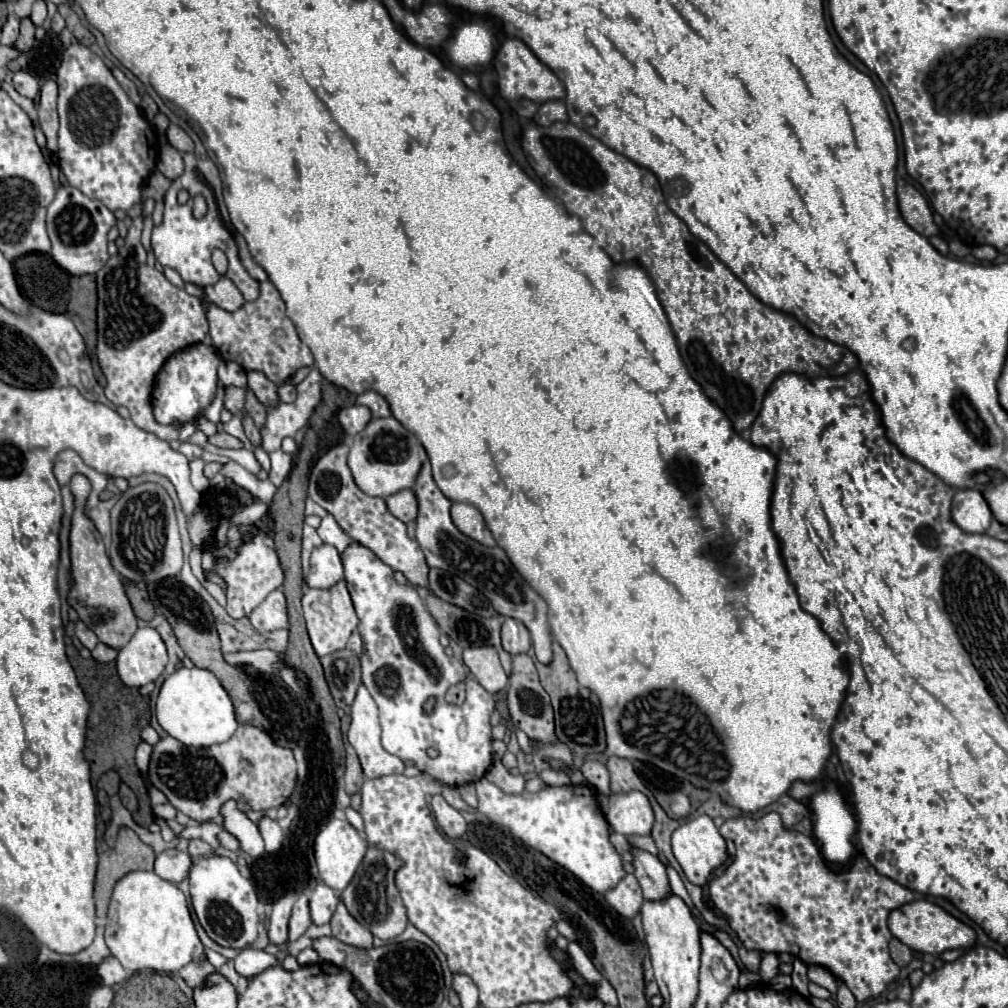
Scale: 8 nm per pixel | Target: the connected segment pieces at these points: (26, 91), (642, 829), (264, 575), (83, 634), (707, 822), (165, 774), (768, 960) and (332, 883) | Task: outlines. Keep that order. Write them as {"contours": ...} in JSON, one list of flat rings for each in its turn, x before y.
{"contours":[[[24,71,14,73,12,85,14,85,14,89,16,89,20,95,24,95,24,97,28,97,28,99,34,99,34,97,38,95,38,79,32,77,30,73,24,73]],[[640,791,610,795,606,821,622,835,648,835,654,823,650,801]],[[260,531,252,533,252,541,240,547,240,553,234,561,216,563,214,571,228,583,226,611,234,619,248,617,266,599,268,593,282,587,282,565,278,565,278,553,274,549,274,541,262,535]],[[78,621,76,623,76,637,80,639,80,643,84,645,84,647,88,647,90,651,96,647,96,643,98,643,98,637,82,623,82,621]],[[708,815,694,817,694,819,686,821,684,825,680,825,672,833,672,851,674,851,674,857,678,859,684,875,688,877,688,881,694,885,700,885,700,887,704,887,706,881,710,879,710,875,728,861,726,841]],[[240,725,236,729,236,733,226,743,212,745,212,747,186,747,180,741,176,741,174,737,160,739,152,749,148,779,156,789,160,789,168,797,168,801,178,811,182,811,190,819,194,819,198,823,204,823,204,821,222,823,218,809,228,799,236,799,240,809,244,809,244,811,248,811,248,809,268,811,270,807,284,805,296,785,296,761,294,761,294,755,290,749,278,747,270,739,270,735,264,733,262,729,258,729,254,725]],[[762,953,760,955,760,977,764,981,770,981,778,973,778,957,774,953]],[[330,819,314,839,314,855,316,855,316,865,318,865,322,881,328,887,332,887,334,891,346,889,346,885,352,881,352,877,366,853,366,847,368,847,368,841,362,839,360,833,348,821]]]}

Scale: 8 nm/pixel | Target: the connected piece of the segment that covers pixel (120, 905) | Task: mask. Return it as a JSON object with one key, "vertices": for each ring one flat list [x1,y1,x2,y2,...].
{"vertices":[[154,871,126,873,116,883,108,907,104,939,110,953,128,971,154,969,160,973,176,973,184,965,198,961,204,951,190,919,184,893]]}

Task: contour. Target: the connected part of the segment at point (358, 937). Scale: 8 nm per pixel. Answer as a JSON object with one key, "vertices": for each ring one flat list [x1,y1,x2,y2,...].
{"vertices":[[340,899,334,915,332,915,332,935,336,939,340,939,342,943,354,945,354,947,362,947,362,949,370,949,372,947,372,933,360,925,346,909,344,901]]}

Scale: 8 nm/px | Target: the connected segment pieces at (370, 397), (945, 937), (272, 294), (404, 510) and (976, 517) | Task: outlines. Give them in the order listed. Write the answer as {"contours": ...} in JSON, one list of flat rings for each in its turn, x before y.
{"contours":[[[366,391,366,393,358,395,356,403,370,407,372,417,390,417,390,407,388,407,386,399,376,391]],[[916,899,912,903,906,903,890,911,888,927,890,927,890,933,896,939,900,939,904,945,908,945,912,951,934,953,934,955,940,955,942,951,948,951,948,949,960,949,960,947,968,949,974,945,974,939,976,939,974,931,968,925,960,923,958,919,948,915,942,907,924,899]],[[270,281,262,283,262,295,256,301,244,303,238,311,228,313,212,305,206,315,212,345,218,349,224,361,234,361,244,371,260,371,272,383,282,383,300,367,314,365,312,351,300,341,292,321,286,317,286,303]],[[404,489,404,491,398,491,390,497,386,497,386,505,388,505,388,511,404,523,416,519,418,507,416,507,416,497,410,489]],[[958,489,952,501,952,521,966,533,984,533,994,515,978,489]]]}

